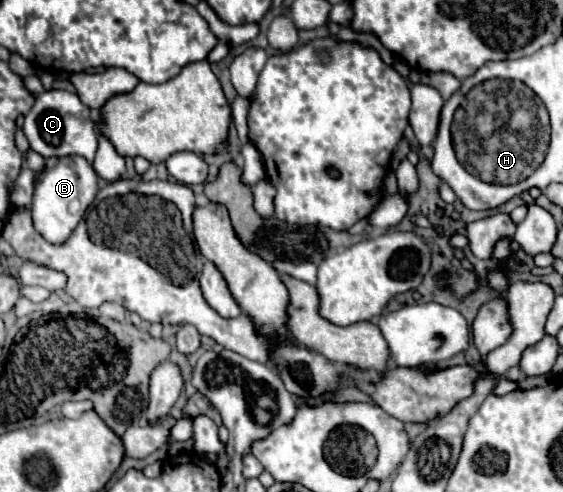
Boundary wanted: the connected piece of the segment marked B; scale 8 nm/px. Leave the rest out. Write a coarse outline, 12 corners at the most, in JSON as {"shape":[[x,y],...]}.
{"shape":[[82,156],[46,158],[30,206],[34,228],[64,244],[98,192]]}

